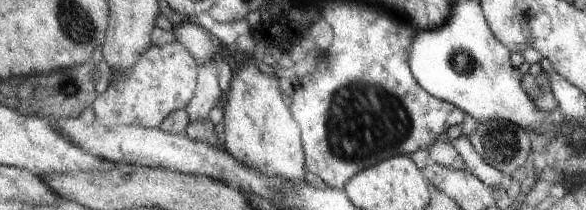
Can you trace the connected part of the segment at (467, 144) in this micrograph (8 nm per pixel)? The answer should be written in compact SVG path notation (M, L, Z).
M462 136L462 138L458 138L458 140L454 140L456 142L456 146L458 146L458 152L462 154L462 158L466 160L466 172L470 172L470 174L474 174L474 176L478 176L482 182L486 182L488 186L492 186L492 188L498 188L498 184L502 182L502 178L504 178L504 172L500 170L500 168L496 168L496 166L492 166L482 154L478 154L476 152L476 148L474 148L474 144L472 144L472 140L468 138L468 136Z

